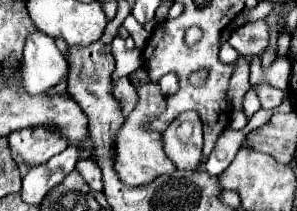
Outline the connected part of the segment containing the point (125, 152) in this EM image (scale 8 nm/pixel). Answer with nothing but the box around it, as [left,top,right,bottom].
[114,84,176,186]

